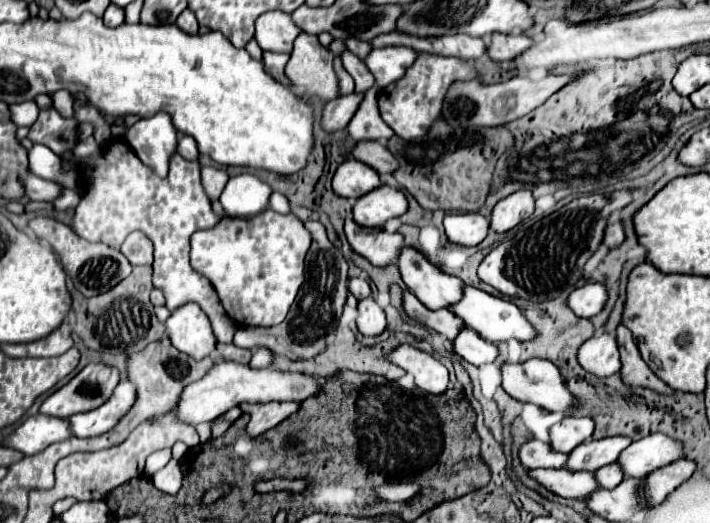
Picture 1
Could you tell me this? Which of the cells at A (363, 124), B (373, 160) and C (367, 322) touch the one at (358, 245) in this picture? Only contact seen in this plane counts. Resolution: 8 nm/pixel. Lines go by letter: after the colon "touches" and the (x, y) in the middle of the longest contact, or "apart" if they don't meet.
A: apart
B: apart
C: apart

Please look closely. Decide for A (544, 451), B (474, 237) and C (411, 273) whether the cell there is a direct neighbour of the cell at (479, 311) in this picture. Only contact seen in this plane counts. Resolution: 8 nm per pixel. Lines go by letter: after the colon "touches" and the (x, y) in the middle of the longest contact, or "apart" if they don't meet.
A: apart
B: apart
C: touches (461, 297)

